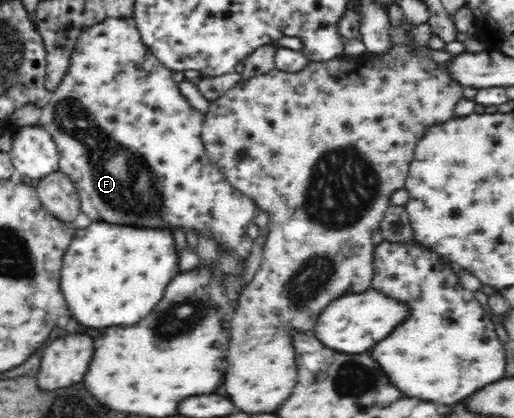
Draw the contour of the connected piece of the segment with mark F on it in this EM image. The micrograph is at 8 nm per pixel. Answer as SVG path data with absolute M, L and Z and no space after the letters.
M132 16L128 18L105 18L101 23L92 25L81 33L81 38L77 41L73 50L72 64L69 71L63 76L61 83L57 86L50 97L50 101L42 106L39 125L47 130L54 139L59 154L58 169L71 178L76 185L80 197L80 210L91 219L91 221L107 221L107 223L125 223L125 225L139 225L139 227L189 227L197 229L203 233L211 233L214 241L219 241L223 247L233 247L239 255L247 257L251 251L253 241L247 235L247 225L256 215L256 205L254 201L235 189L221 173L220 169L214 165L207 155L205 142L201 137L203 131L203 121L205 115L200 110L195 111L191 103L179 93L177 84L171 78L172 71L165 65L159 63L153 52L146 47L142 36L138 32L138 25L134 23Z

